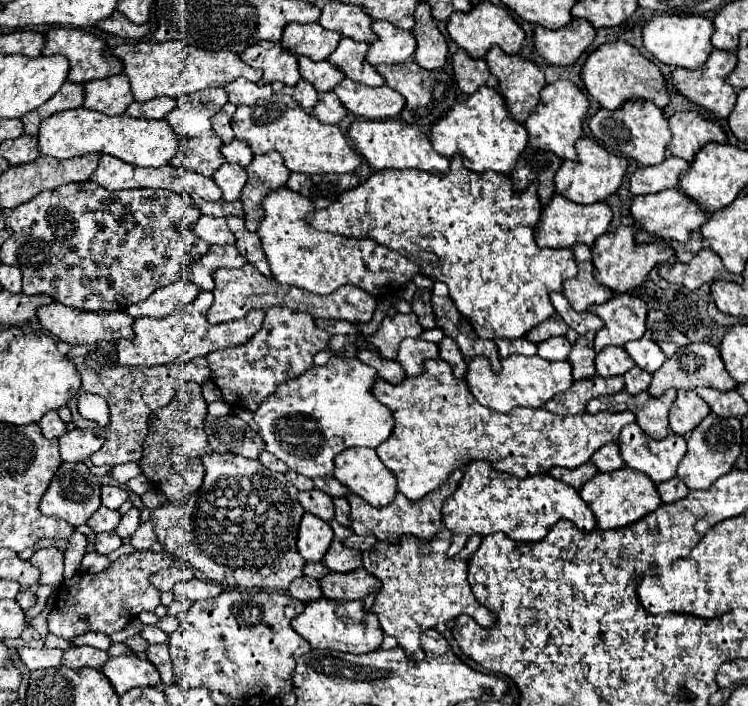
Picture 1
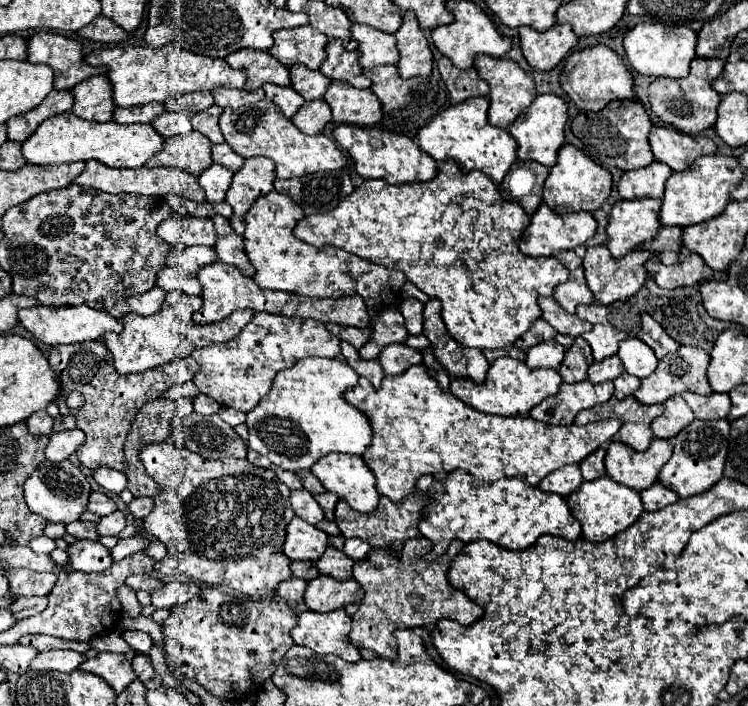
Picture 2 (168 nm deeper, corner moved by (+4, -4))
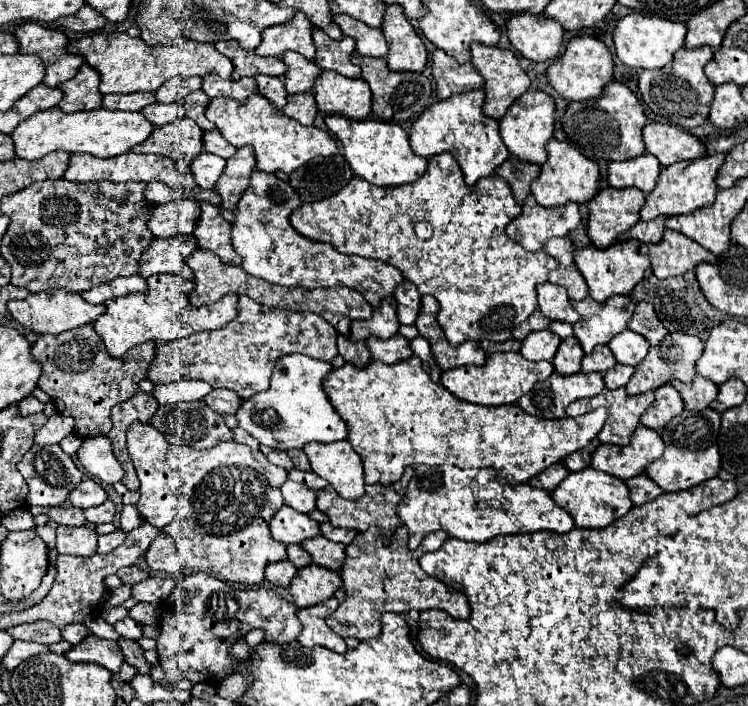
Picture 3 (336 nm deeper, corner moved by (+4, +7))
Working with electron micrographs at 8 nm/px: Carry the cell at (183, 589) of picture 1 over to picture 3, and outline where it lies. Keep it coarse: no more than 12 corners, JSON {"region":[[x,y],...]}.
{"region":[[150,576],[132,586],[136,602],[156,604],[170,596],[176,578]]}

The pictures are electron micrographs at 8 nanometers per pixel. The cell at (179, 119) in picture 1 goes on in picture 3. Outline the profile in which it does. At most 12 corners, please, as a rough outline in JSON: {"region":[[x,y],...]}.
{"region":[[154,102],[142,108],[152,126],[184,116],[182,104]]}

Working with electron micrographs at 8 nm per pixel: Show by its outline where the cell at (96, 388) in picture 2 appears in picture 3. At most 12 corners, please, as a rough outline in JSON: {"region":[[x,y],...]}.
{"region":[[92,324],[40,336],[38,388],[76,436],[110,430],[154,342],[110,358]]}

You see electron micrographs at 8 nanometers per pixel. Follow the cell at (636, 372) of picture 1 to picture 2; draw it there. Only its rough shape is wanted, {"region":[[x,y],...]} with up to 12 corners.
{"region":[[628,373],[614,379],[614,397],[634,395],[640,379]]}

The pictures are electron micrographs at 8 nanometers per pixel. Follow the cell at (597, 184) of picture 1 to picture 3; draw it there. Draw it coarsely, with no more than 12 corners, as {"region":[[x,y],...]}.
{"region":[[550,140],[532,184],[540,206],[586,204],[600,190],[598,164]]}

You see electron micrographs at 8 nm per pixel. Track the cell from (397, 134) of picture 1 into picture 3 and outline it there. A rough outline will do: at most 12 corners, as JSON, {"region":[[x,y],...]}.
{"region":[[326,116],[356,176],[418,180],[428,160],[384,120]]}

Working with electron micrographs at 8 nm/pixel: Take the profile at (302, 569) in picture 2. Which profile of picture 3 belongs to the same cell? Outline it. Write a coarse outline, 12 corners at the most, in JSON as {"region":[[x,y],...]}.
{"region":[[290,544],[288,560],[296,568],[312,562],[308,552],[298,544]]}

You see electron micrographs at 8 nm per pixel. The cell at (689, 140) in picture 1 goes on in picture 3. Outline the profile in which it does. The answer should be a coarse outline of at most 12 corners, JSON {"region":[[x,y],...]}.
{"region":[[646,124],[646,152],[662,168],[706,156],[698,138],[672,124]]}

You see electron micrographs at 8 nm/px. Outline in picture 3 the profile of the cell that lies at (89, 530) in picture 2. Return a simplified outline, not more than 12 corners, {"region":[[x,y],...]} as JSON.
{"region":[[54,506],[46,514],[56,524],[84,526],[82,508]]}

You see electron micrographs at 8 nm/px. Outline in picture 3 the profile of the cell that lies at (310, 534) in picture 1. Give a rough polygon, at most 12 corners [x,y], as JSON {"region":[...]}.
{"region":[[282,506],[270,532],[284,544],[318,536],[320,526],[308,514]]}

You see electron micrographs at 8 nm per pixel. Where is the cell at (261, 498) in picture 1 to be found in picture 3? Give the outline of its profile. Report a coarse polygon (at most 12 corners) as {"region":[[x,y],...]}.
{"region":[[130,424],[150,570],[258,586],[284,468],[234,440],[202,452]]}

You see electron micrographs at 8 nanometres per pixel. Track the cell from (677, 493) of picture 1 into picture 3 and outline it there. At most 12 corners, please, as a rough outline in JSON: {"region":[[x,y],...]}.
{"region":[[646,474],[624,482],[634,506],[662,494]]}

